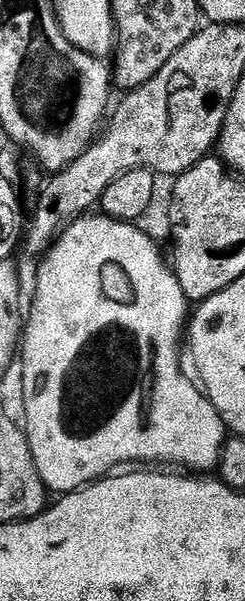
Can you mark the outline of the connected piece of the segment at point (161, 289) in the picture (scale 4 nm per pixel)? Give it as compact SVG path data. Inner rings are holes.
M81 215L77 220L70 221L40 258L42 261L37 269L37 286L33 289L33 306L29 309L29 318L23 321L23 332L20 334L21 401L25 404L23 432L29 441L29 450L37 468L37 475L50 494L64 495L82 489L90 481L98 480L118 467L128 466L125 465L128 461L170 461L173 464L170 466L186 465L189 468L186 470L189 471L214 470L218 466L219 450L227 439L225 424L221 422L221 416L217 414L204 392L192 380L189 382L185 378L185 373L177 362L177 344L180 341L182 344L183 334L187 329L190 302L183 295L177 277L167 264L166 258L164 261L159 257L156 243L143 230L137 229L141 227L104 215L89 216L93 215ZM93 401L117 401L113 414L103 418L94 429Z

